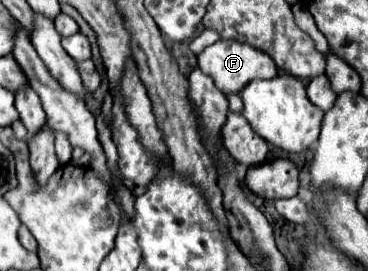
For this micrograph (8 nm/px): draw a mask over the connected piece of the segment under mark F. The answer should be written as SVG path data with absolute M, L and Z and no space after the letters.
M232 39L230 41L216 41L214 45L206 47L198 55L198 69L204 71L206 75L210 75L214 79L214 85L220 87L220 91L224 95L240 93L244 89L244 85L250 83L252 79L272 79L278 75L274 61L266 53L260 53L260 49L256 49L256 47L246 45L246 43L238 43Z

